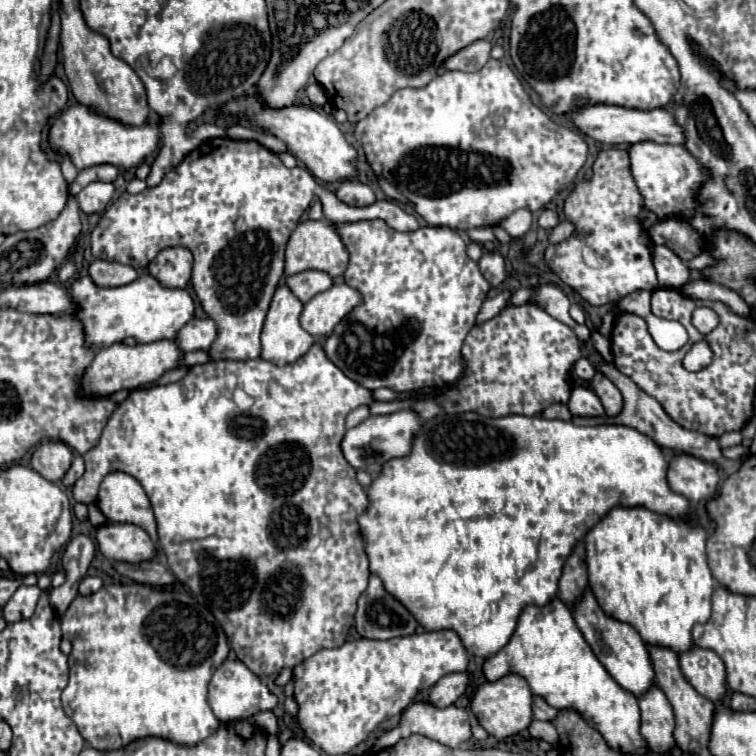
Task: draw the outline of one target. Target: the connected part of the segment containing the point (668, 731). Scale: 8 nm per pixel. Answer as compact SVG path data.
M653 687L651 691L647 691L647 695L639 697L639 707L643 719L641 731L649 747L657 755L669 755L677 747L677 743L673 737L675 715L667 697L659 687Z

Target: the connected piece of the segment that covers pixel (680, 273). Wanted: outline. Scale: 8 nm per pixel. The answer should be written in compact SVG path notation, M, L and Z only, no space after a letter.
M653 245L651 257L653 257L653 265L661 287L675 287L679 291L679 287L683 287L683 283L691 279L687 265L669 247Z

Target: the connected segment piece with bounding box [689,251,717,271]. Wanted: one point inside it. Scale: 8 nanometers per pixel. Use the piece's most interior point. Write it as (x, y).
(700, 262)

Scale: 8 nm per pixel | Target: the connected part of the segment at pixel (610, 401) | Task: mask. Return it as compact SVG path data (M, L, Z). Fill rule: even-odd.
M595 373L595 377L589 381L589 387L595 391L595 395L601 399L607 415L617 415L623 407L623 397L619 389L601 373Z

